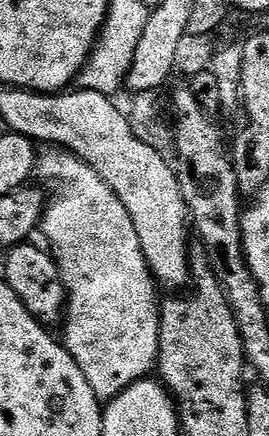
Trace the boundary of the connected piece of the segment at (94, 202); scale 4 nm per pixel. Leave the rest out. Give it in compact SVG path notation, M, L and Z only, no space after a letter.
M72 159L72 164L51 164L47 172L53 179L59 183L59 192L54 197L50 197L49 203L43 210L43 219L41 221L41 232L47 235L49 251L55 257L59 267L59 276L63 279L63 285L67 288L67 306L65 309L65 325L67 324L67 337L65 343L69 354L81 366L85 378L89 378L89 386L97 394L100 402L110 402L117 394L121 394L138 380L150 377L156 371L159 363L159 310L161 307L161 296L155 293L157 281L152 275L149 265L146 262L146 256L142 253L141 242L138 240L137 231L134 229L133 220L129 216L129 211L122 205L120 198L114 193L89 165L84 164L80 159Z

